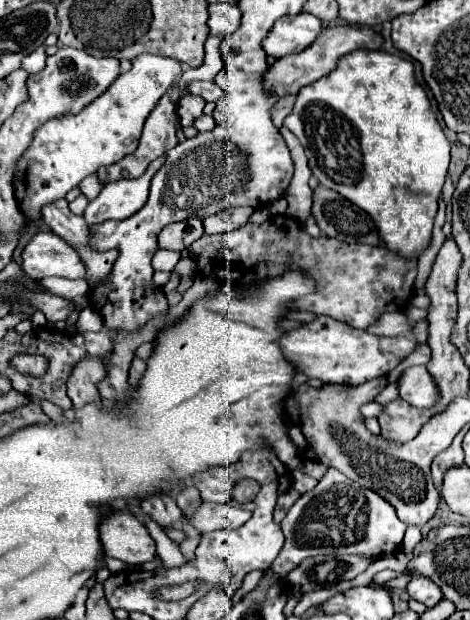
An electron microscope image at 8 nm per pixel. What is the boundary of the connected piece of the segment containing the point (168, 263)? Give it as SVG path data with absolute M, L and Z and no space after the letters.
M159 249L153 257L153 269L155 271L173 271L175 263L181 259L181 253L175 251L163 251Z

